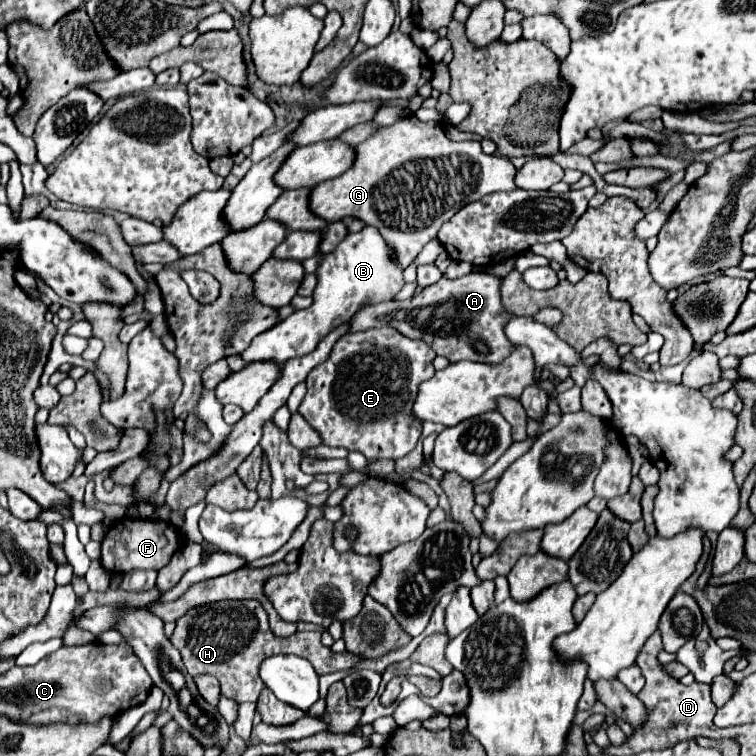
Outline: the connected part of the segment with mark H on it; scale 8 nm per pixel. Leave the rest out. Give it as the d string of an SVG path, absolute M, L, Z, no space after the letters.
M216 601L200 607L192 607L176 621L176 629L170 643L180 651L182 661L192 677L214 675L220 681L222 695L236 701L256 701L264 683L258 675L262 659L276 653L296 653L308 659L318 675L348 671L362 659L348 651L332 653L330 647L322 645L318 631L294 633L290 637L276 637L268 623L268 613L258 601Z

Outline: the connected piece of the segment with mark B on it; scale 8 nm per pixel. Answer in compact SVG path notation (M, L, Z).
M364 227L358 233L348 233L344 241L336 245L332 253L318 253L320 265L316 269L318 285L314 289L314 303L308 309L296 309L290 317L278 321L272 329L252 339L242 357L254 361L284 363L292 357L302 357L314 351L314 347L338 325L346 323L364 305L380 301L392 301L404 287L404 275L400 263L394 263L392 253L376 227Z

